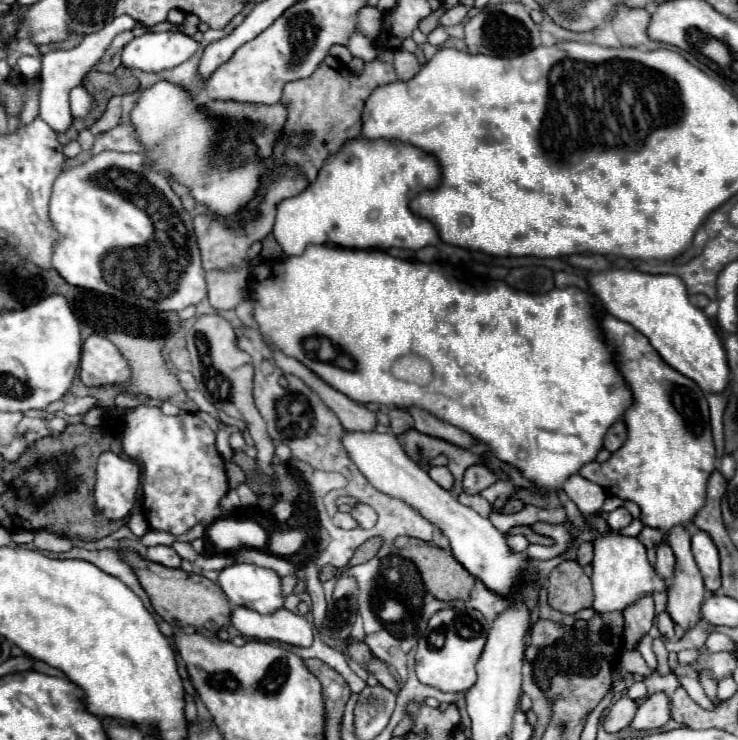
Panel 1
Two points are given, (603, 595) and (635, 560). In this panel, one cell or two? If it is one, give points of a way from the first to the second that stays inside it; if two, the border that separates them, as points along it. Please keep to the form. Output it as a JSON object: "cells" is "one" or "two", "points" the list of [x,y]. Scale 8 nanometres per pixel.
{"cells":"one","points":[[623,577]]}

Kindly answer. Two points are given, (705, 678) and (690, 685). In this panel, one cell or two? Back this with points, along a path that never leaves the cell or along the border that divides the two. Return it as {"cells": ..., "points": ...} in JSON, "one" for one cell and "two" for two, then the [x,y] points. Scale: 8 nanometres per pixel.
{"cells":"two","points":[[699,679],[705,694],[715,704],[715,706]]}

